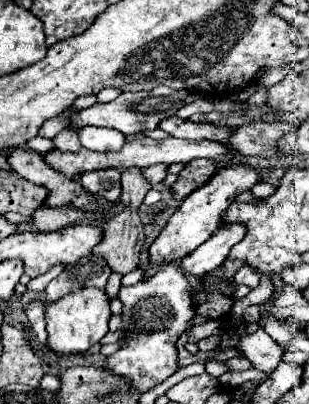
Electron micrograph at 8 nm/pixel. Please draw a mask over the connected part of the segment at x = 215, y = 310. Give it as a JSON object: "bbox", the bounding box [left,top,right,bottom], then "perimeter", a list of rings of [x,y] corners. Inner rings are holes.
{"bbox":[195,294,233,318],"perimeter":[[[207,294],[207,302],[203,306],[195,308],[195,316],[205,316],[205,318],[221,318],[229,314],[233,308],[233,300],[227,300],[221,294]]]}

